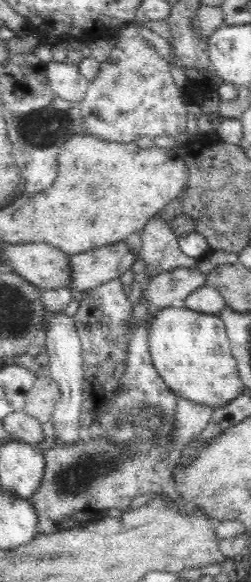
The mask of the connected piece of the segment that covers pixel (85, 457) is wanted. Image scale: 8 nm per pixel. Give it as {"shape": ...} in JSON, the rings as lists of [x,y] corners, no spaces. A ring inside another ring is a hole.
{"shape":[[[178,398],[176,429],[171,433],[173,447],[153,447],[148,453],[128,455],[106,437],[93,440],[87,435],[73,445],[56,444],[43,452],[45,475],[39,491],[33,495],[33,505],[38,513],[38,531],[43,534],[61,532],[78,525],[100,520],[111,508],[124,511],[137,495],[145,493],[166,494],[171,500],[178,497],[172,474],[186,443],[203,432],[210,423],[214,408],[201,405],[185,398]]]}

